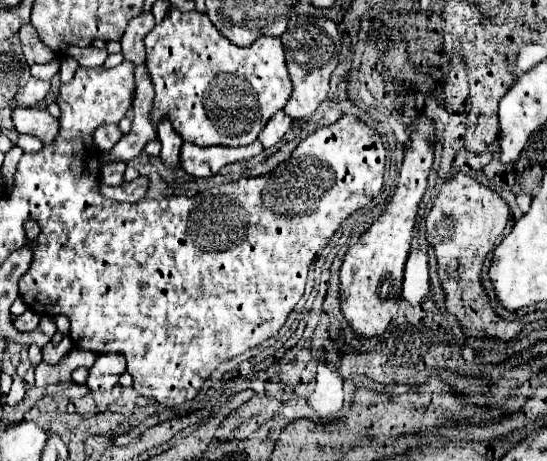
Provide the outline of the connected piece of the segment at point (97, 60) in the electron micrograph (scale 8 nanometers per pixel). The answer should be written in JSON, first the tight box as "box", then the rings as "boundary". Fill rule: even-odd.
{"box":[65,46,107,68],"boundary":[[[67,46],[65,48],[65,56],[71,56],[79,62],[79,66],[83,68],[99,68],[103,66],[105,58],[107,58],[107,50],[99,50],[99,48],[79,48],[79,46]]]}

